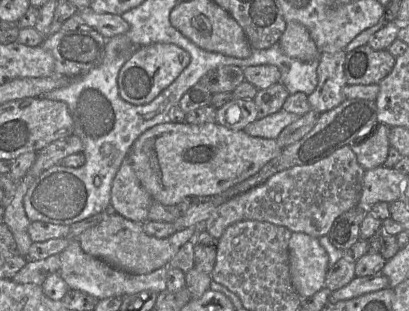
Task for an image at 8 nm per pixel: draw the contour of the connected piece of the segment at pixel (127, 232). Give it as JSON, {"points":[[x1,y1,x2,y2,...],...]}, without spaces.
{"points":[[114,212,103,221,86,229,77,239,85,253,117,269,131,274,148,274,167,266,178,250,191,240,194,233,195,226,192,226,176,231,167,238,155,238,144,232,142,224,135,223]]}

